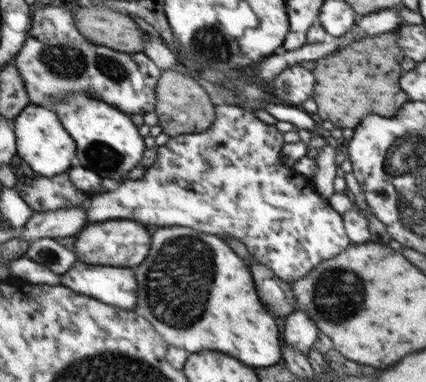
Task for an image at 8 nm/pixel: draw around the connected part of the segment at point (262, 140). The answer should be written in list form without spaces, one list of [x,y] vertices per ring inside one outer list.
[[[216,102],[215,112],[215,119],[207,130],[195,134],[187,133],[169,136],[168,141],[164,145],[155,148],[156,160],[152,163],[151,167],[142,171],[133,179],[122,181],[121,184],[116,188],[113,188],[112,191],[92,195],[86,206],[86,211],[89,215],[87,225],[108,220],[131,219],[144,226],[157,225],[159,228],[182,225],[184,227],[190,227],[194,231],[201,231],[208,235],[217,235],[223,240],[233,237],[234,239],[238,239],[240,243],[243,243],[248,248],[253,259],[257,259],[260,263],[269,267],[276,277],[279,277],[286,282],[298,281],[300,278],[306,277],[324,260],[332,259],[339,253],[342,253],[345,249],[348,249],[352,241],[346,233],[342,215],[337,211],[334,211],[329,200],[325,200],[322,196],[318,195],[318,189],[312,186],[312,179],[307,178],[293,168],[287,167],[280,162],[280,149],[282,149],[282,145],[285,143],[283,133],[275,125],[266,124],[264,121],[260,120],[254,111],[245,110],[242,106]]]

